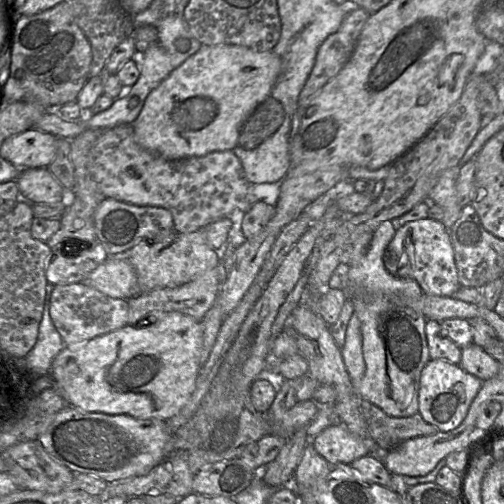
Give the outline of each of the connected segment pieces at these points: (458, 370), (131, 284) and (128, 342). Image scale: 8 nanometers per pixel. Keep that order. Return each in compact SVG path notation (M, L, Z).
M429 360L421 372L418 414L438 431L457 428L465 419L483 381L464 371L460 365L446 360Z
M109 257L81 283L112 298L129 300L139 294L138 278L127 258Z
M155 311L136 325L126 325L84 343L66 345L54 358L50 375L67 406L84 412L167 420L190 400L202 368L202 321L177 311Z

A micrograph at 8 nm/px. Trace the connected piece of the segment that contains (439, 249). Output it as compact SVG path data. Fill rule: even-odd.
M424 218L398 227L393 239L387 246L387 251L395 253L398 269L411 266L413 276L410 279L418 283L424 294L452 297L460 289L461 285L458 280L449 230L441 221Z

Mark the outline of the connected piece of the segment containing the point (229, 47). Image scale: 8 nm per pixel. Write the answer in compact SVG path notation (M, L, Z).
M233 44L202 45L149 94L141 113L132 123L136 142L148 152L172 161L233 150L238 145L243 123L270 96L281 64L273 50L260 52Z

